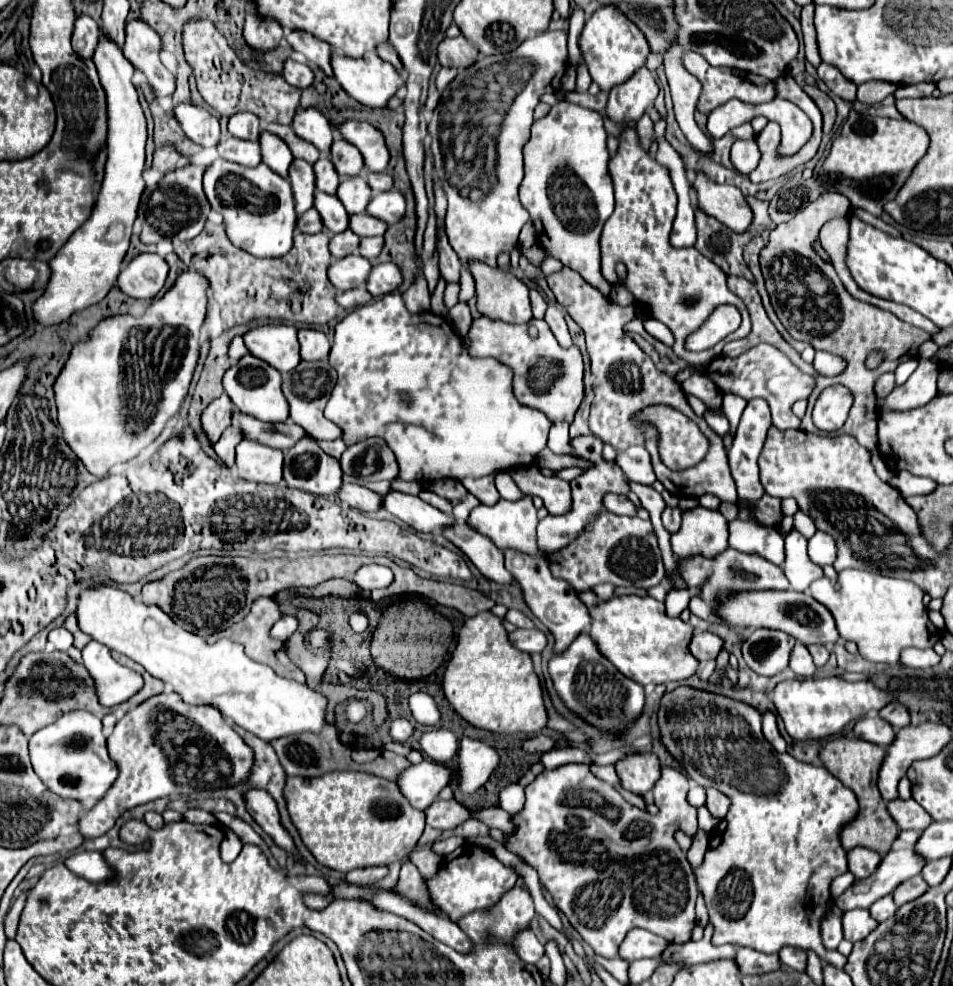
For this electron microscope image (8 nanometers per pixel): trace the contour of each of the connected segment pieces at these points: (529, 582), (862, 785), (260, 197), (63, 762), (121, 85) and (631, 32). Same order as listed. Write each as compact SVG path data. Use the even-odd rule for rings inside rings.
M508 550L506 566L512 572L512 576L516 578L518 586L522 588L524 600L530 606L530 610L534 612L534 616L552 632L552 636L554 636L552 654L554 656L562 654L574 642L574 638L578 638L578 634L582 634L586 628L590 628L592 618L588 614L588 608L576 598L576 590L572 586L568 586L568 582L552 578L546 558L536 558L536 556L520 554L516 550Z
M836 738L826 742L826 746L820 750L820 760L828 772L832 772L846 788L850 788L860 804L860 810L854 820L850 820L842 832L840 832L840 842L844 850L852 850L854 846L864 846L870 850L876 850L880 854L886 854L892 846L892 842L898 836L898 826L892 820L892 816L886 810L886 802L882 800L880 792L876 790L876 770L880 768L880 762L884 760L884 750L876 744L864 742L860 738Z
M218 158L206 168L204 192L210 206L224 216L226 236L236 248L242 248L258 258L278 258L292 248L296 212L290 182L272 172L266 164L244 168Z
M72 710L30 738L30 760L36 774L54 794L80 802L100 800L116 782L118 766L106 750L102 722L86 710Z
M100 36L100 46L94 52L94 64L100 74L100 84L106 90L108 98L108 160L104 166L104 180L100 186L100 204L96 200L96 210L92 218L72 234L72 238L60 248L60 254L52 258L52 278L46 286L44 296L40 296L34 304L34 316L40 326L60 324L72 312L84 310L96 302L100 302L110 288L114 286L122 260L126 256L130 244L132 224L136 220L136 210L140 206L140 196L144 192L142 168L144 168L144 144L146 144L146 118L142 114L136 88L130 78L134 74L134 66L124 58L122 50L114 42L108 42ZM120 224L124 228L122 238L110 242L106 238L112 226Z
M602 6L586 20L578 46L580 46L582 58L590 70L590 76L600 86L601 92L597 96L590 95L588 92L569 93L566 101L598 112L605 109L610 90L624 80L628 80L634 70L644 66L644 60L650 52L644 34L640 34L638 26L632 24L628 18L624 18L624 14L616 6Z

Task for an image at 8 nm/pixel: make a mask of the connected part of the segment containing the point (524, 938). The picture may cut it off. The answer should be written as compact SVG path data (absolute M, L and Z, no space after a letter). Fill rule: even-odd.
M526 930L524 934L520 934L520 938L516 940L516 952L520 954L520 958L528 964L536 964L542 956L544 956L545 949L538 938L534 936L534 932Z

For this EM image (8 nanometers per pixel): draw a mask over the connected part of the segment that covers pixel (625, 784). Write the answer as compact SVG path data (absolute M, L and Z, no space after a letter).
M632 754L616 764L616 774L624 790L644 796L660 778L660 762L654 754Z

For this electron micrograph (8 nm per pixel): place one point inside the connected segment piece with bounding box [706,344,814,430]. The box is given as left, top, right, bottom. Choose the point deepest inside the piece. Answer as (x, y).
(762, 372)

